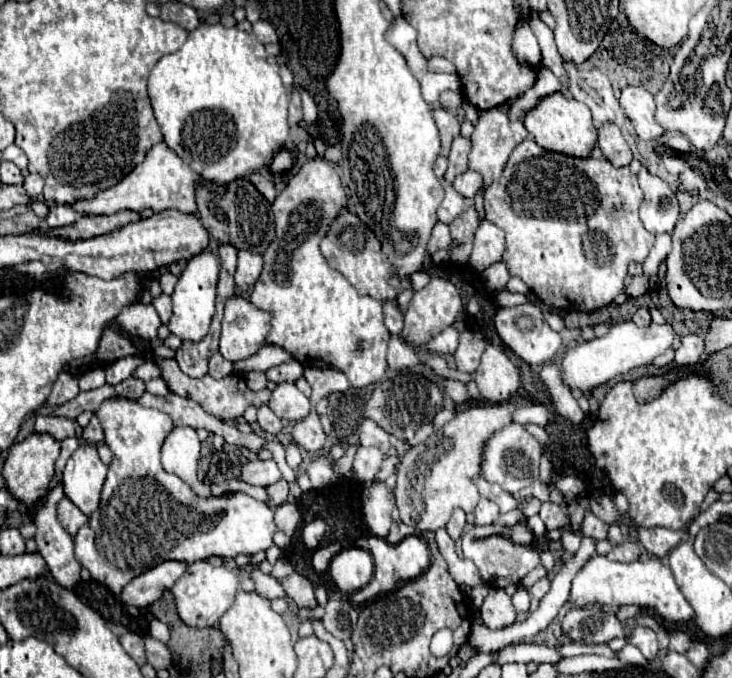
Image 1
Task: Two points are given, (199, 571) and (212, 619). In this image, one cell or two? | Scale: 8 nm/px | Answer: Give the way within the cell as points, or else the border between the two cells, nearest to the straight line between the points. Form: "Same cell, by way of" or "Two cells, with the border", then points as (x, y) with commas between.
Same cell, by way of (201, 588)

